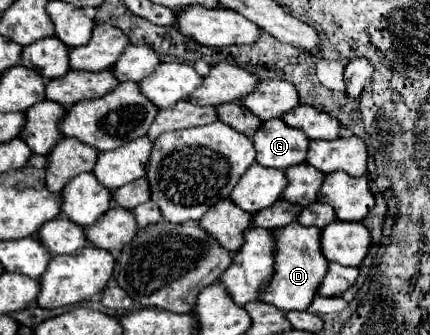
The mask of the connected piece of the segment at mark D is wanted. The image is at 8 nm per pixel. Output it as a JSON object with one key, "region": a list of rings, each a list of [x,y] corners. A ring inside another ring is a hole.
{"region":[[[300,223],[286,225],[284,229],[276,229],[276,265],[274,277],[270,285],[262,293],[262,301],[276,305],[282,311],[306,311],[314,297],[318,295],[320,283],[328,271],[328,259],[322,255],[320,247],[320,229],[304,227]]]}

